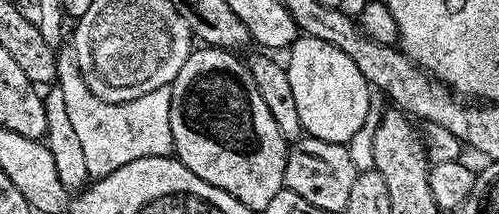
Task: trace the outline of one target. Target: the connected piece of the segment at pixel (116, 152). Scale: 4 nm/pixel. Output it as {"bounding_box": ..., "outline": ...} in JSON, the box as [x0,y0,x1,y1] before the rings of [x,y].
{"bounding_box":[56,44,174,177],"outline":[[[66,44],[56,54],[57,85],[62,88],[67,115],[81,143],[89,177],[110,175],[116,168],[132,160],[148,156],[169,157],[174,151],[171,130],[171,85],[161,86],[137,97],[136,100],[115,103],[96,97],[80,76],[79,61],[71,45]]]}

